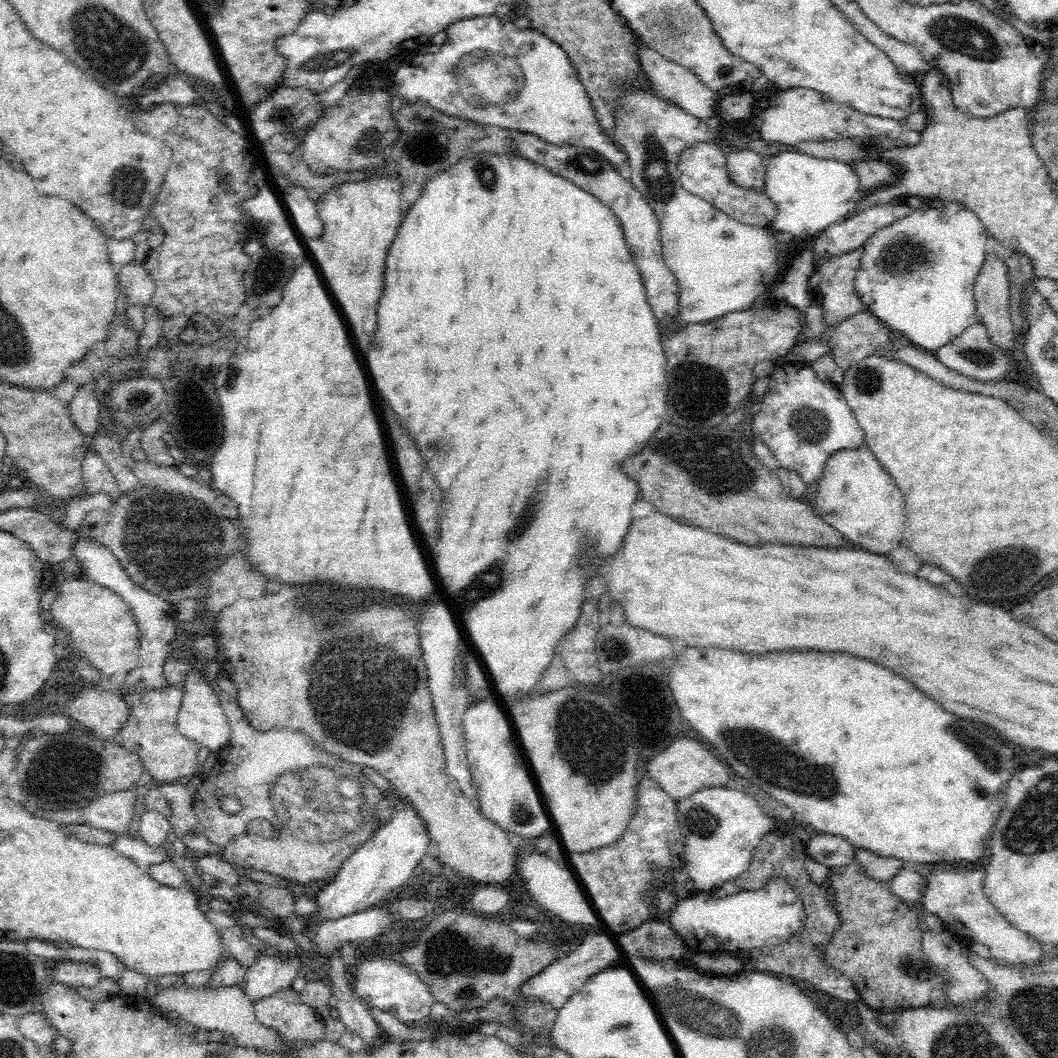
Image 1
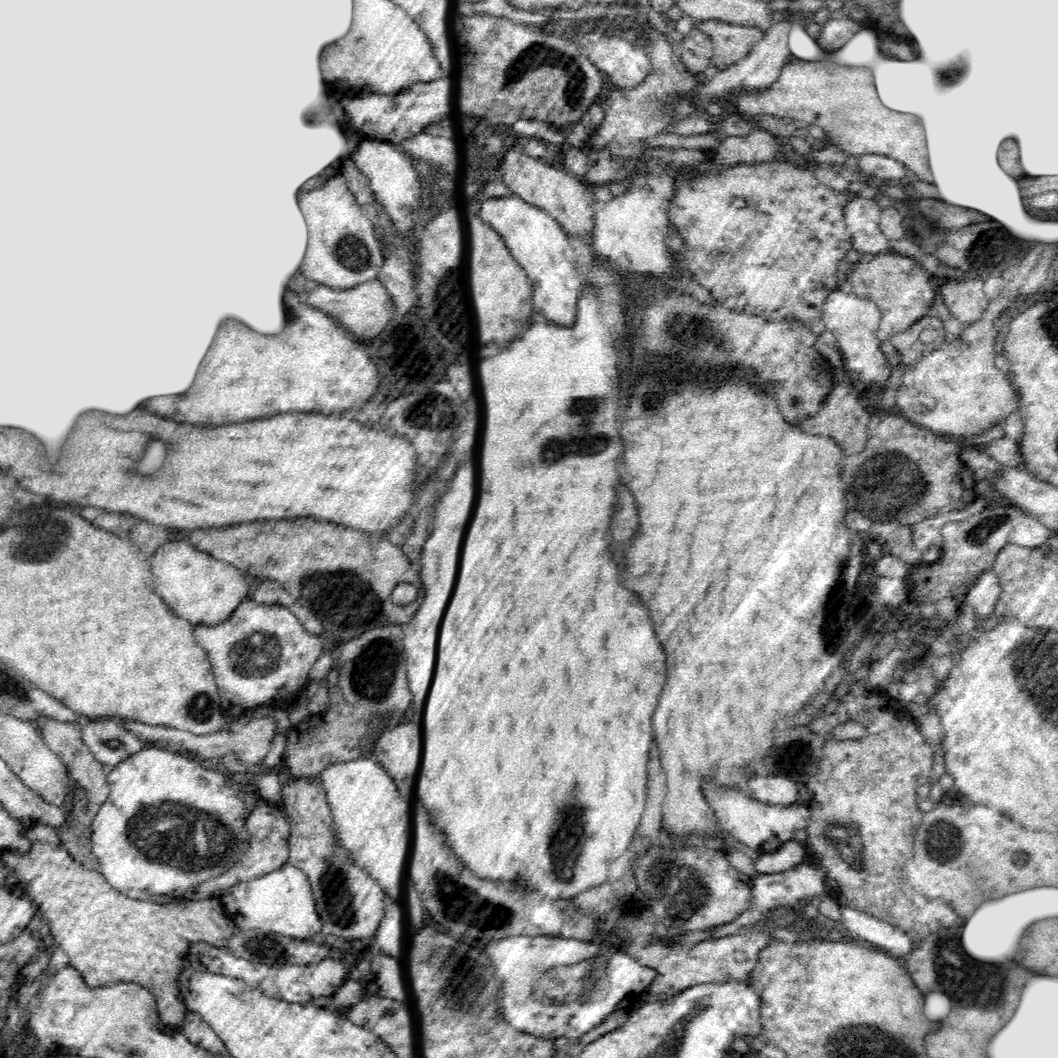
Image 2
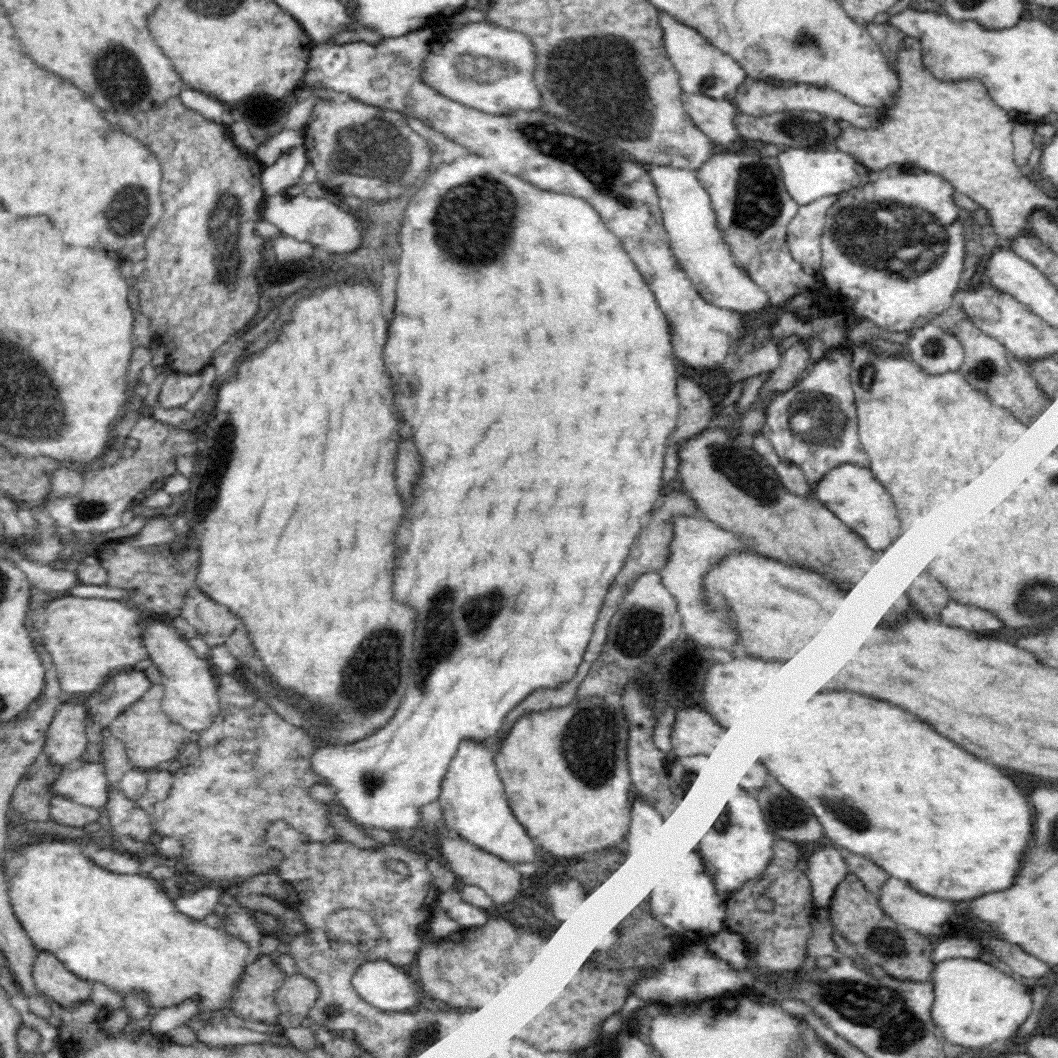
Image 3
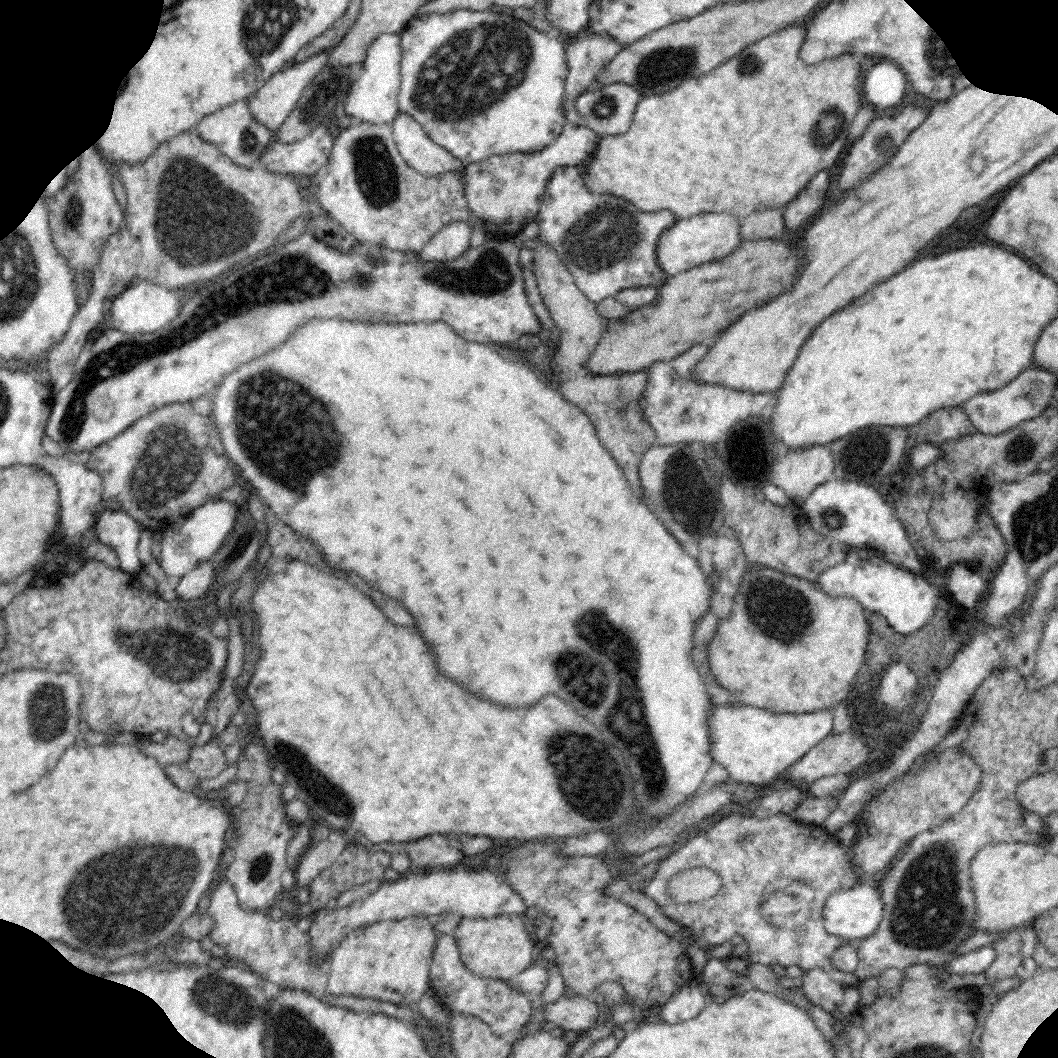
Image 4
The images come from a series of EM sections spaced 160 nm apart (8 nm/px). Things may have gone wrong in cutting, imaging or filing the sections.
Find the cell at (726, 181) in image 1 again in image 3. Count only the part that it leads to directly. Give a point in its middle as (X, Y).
(604, 70)

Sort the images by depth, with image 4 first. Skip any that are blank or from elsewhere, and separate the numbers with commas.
4, 3, 2, 1

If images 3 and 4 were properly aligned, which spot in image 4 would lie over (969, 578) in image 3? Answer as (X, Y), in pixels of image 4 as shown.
(768, 184)

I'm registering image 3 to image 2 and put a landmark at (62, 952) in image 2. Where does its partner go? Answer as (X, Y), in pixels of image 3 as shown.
(1016, 124)

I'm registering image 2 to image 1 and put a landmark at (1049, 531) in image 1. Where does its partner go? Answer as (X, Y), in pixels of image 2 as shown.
(5, 580)

